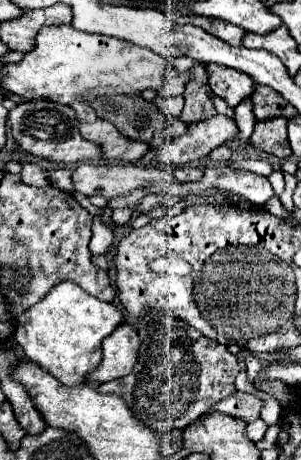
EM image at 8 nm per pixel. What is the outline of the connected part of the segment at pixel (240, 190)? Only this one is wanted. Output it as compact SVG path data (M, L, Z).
M210 166L204 170L204 178L200 182L190 184L192 192L202 192L210 186L218 186L220 190L232 190L234 194L254 202L264 204L274 196L274 188L268 176L254 174L250 170L232 170L230 166Z

